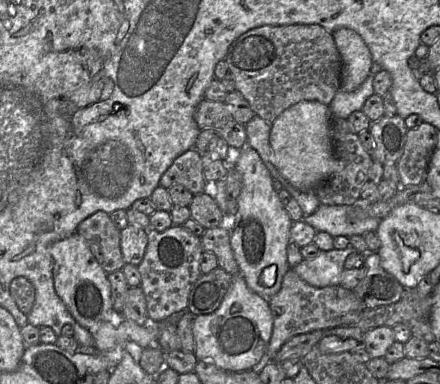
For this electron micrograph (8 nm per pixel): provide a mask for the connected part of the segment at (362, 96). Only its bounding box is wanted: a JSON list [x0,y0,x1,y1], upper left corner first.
[329,74,375,119]

